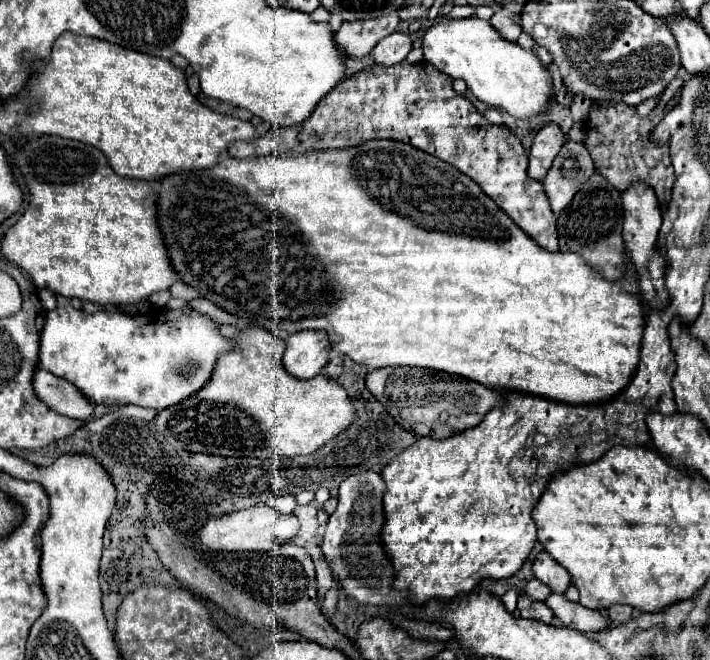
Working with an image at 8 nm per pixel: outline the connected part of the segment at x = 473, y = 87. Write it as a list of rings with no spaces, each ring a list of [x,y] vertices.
[[[478,17],[438,21],[424,31],[422,37],[424,61],[442,73],[464,79],[468,89],[480,101],[504,109],[518,119],[532,117],[546,109],[552,91],[552,77],[532,51],[502,39],[494,27]]]

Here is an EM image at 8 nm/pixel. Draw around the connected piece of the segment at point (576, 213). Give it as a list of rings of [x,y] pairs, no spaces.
[[[598,171],[584,183],[584,187],[574,195],[570,205],[558,217],[560,231],[560,251],[578,253],[592,269],[596,269],[606,281],[618,281],[622,277],[622,205],[620,193],[610,185],[606,177]]]

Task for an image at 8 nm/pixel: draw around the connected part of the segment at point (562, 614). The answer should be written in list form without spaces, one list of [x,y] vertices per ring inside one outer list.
[[[550,593],[546,599],[546,605],[554,611],[554,615],[562,621],[562,625],[578,629],[582,633],[592,633],[608,627],[606,617],[602,617],[600,611],[588,609],[580,603],[568,601],[562,593]]]

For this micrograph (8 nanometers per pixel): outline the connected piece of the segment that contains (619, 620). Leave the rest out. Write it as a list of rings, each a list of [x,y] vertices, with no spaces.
[[[614,605],[608,609],[608,615],[610,615],[610,619],[614,619],[614,625],[622,625],[632,619],[632,611],[634,611],[634,607],[630,607],[630,605]]]

